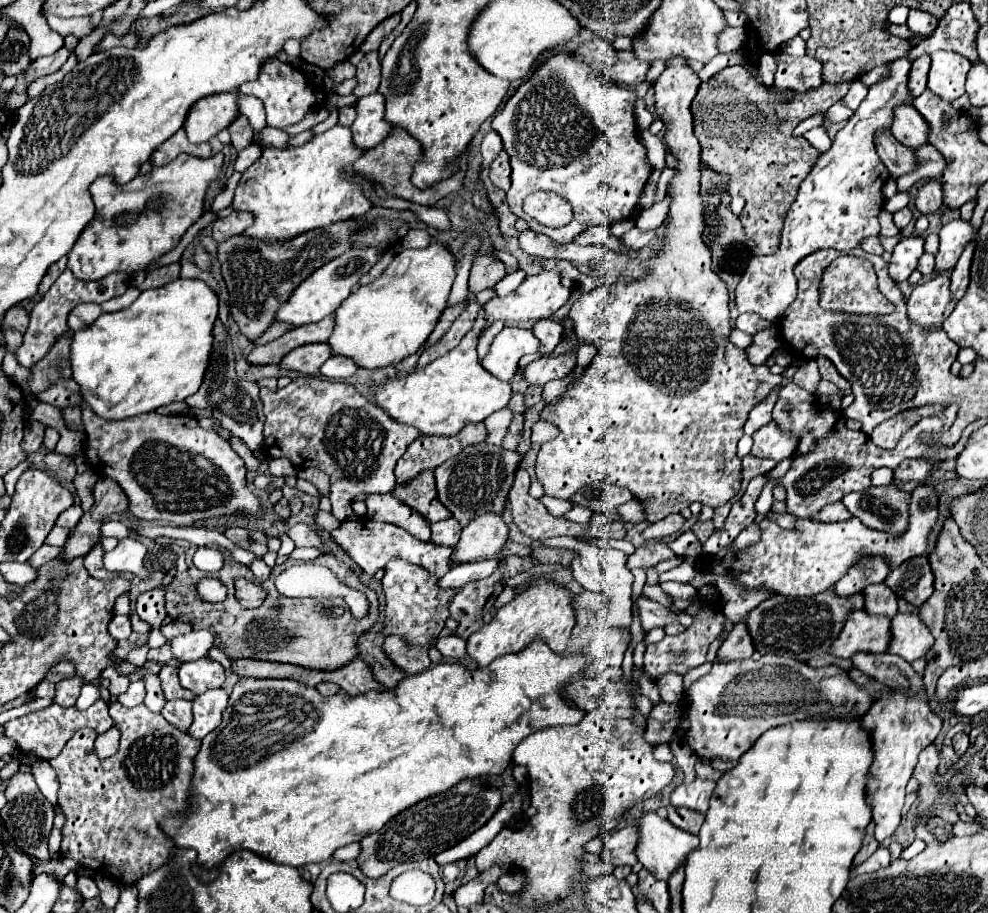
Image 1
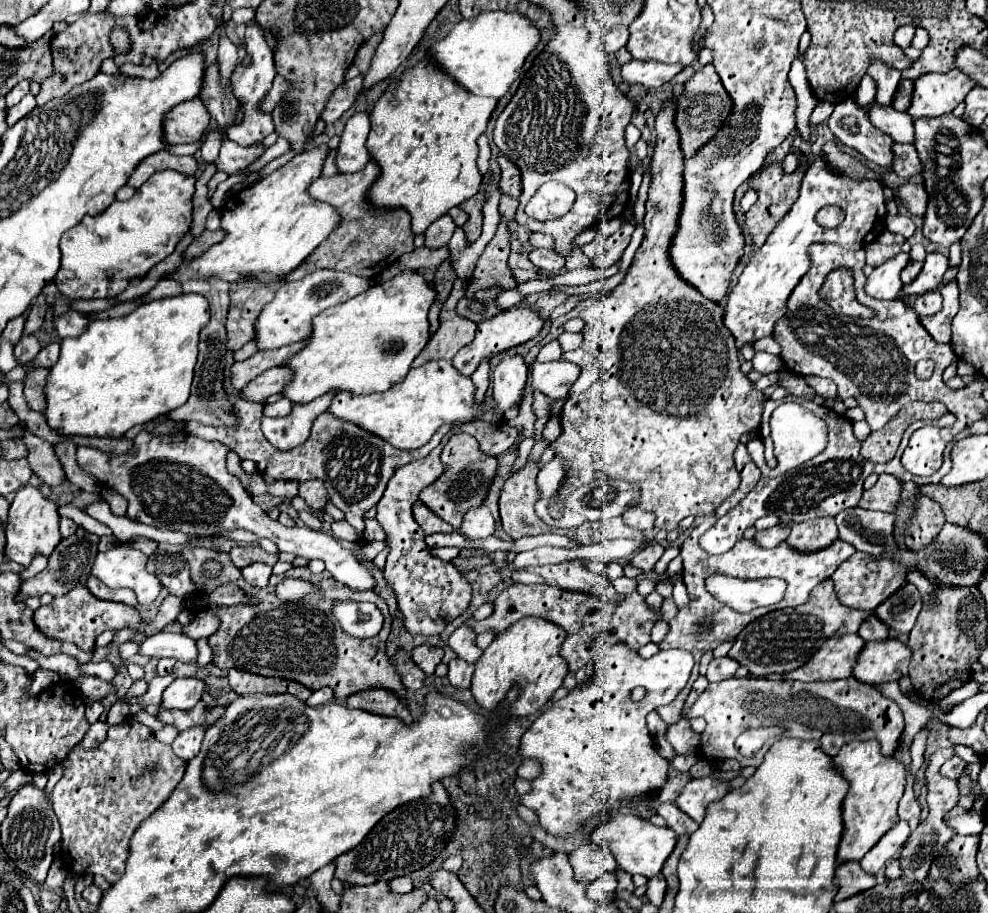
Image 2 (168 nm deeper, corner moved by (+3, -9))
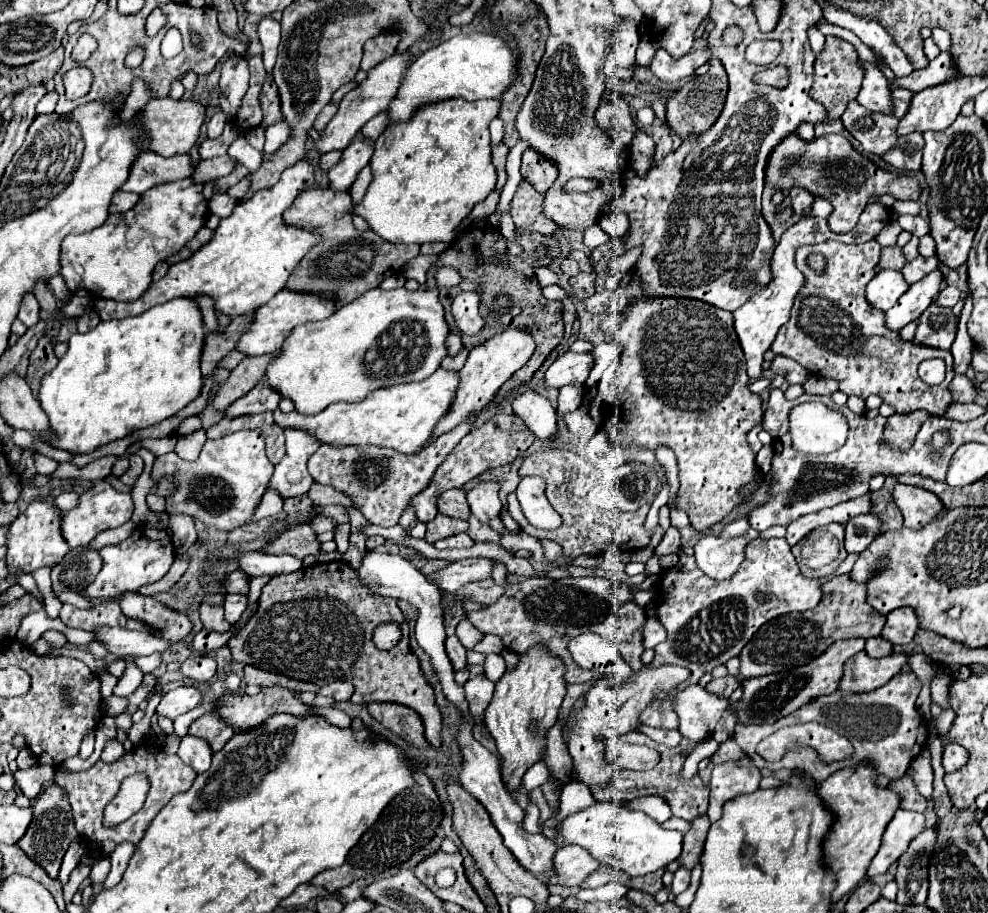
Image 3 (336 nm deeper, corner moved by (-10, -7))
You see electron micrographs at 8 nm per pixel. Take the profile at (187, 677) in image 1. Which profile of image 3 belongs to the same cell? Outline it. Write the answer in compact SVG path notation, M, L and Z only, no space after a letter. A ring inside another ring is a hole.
M180 686L172 692L168 692L162 702L156 708L158 716L166 716L170 720L174 720L180 714L186 714L188 710L196 708L202 702L202 692L194 686Z

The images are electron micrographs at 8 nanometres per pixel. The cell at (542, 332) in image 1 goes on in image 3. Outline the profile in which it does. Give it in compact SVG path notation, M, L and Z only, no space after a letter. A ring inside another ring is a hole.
M522 478L516 488L516 496L530 524L534 524L536 528L554 530L562 524L562 518L548 502L544 490L546 490L546 484L542 478Z

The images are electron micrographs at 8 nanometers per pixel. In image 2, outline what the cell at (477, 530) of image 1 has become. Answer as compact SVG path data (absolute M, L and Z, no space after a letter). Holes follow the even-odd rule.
M481 506L481 508L469 510L469 512L463 516L461 532L463 532L467 538L473 538L473 540L481 540L481 538L491 536L491 534L495 532L495 520L493 520L489 508L487 508L487 506Z

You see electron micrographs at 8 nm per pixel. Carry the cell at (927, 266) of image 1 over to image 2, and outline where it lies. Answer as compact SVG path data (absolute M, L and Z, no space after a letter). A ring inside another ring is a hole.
M909 262L907 266L905 266L905 270L901 272L901 280L903 280L903 284L907 284L907 282L913 282L915 278L917 278L917 274L921 272L921 262Z

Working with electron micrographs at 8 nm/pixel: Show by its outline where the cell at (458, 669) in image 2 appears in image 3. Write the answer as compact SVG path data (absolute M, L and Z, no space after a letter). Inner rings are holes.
M472 676L464 684L464 690L466 690L466 700L470 704L472 716L478 720L484 720L484 712L494 694L494 682L490 682L486 676Z

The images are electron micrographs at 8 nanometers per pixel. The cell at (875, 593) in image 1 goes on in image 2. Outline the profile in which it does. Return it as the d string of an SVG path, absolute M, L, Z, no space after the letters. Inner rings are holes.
M871 610L869 618L865 618L865 622L861 622L859 636L865 640L885 640L889 636L889 626L885 626L885 622L881 622L875 616L875 610Z

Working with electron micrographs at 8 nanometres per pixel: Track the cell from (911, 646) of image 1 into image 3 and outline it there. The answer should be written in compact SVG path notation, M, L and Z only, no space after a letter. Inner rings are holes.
M860 652L844 664L842 684L838 686L838 690L870 692L874 688L880 688L892 676L896 676L902 666L906 666L906 660L908 660L908 654L892 654L882 660L876 660L876 658L870 658L866 652Z

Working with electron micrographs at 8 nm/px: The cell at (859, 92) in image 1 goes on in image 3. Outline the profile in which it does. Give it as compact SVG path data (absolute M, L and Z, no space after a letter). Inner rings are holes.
M944 50L940 52L934 60L930 60L930 64L922 70L914 70L910 76L906 78L896 78L890 88L908 88L910 92L920 92L924 88L932 88L932 86L938 86L938 84L944 84L944 82L950 82L954 78L958 78L958 68L956 68L956 62L952 58L952 52L950 50Z

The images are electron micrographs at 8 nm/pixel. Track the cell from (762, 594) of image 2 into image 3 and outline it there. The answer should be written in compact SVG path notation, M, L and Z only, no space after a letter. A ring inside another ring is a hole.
M750 528L744 536L736 536L732 540L724 540L720 536L704 536L694 546L694 558L698 562L698 568L714 580L730 578L744 560L744 548L748 540L754 538L758 538L758 532L754 528Z

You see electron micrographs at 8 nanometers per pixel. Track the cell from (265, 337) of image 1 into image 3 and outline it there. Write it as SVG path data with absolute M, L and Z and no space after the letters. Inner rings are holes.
M234 350L234 352L230 352L222 362L218 362L218 368L226 368L226 370L234 370L238 364L240 364L240 360L244 358L244 354L242 352L238 352L238 350Z

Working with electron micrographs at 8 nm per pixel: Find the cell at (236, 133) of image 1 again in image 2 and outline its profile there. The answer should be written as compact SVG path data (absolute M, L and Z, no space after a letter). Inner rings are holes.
M215 63L207 67L205 72L205 84L201 87L201 100L209 108L213 120L221 130L233 126L235 114L239 110L239 102L233 95L231 82L228 86L219 84L219 64Z

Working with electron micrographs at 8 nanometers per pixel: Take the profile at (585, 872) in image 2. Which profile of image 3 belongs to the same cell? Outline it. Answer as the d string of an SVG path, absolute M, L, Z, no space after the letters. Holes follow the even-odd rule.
M562 846L554 854L552 860L552 872L544 876L546 884L558 884L558 886L580 886L590 872L594 872L600 862L594 860L586 850L580 846Z

